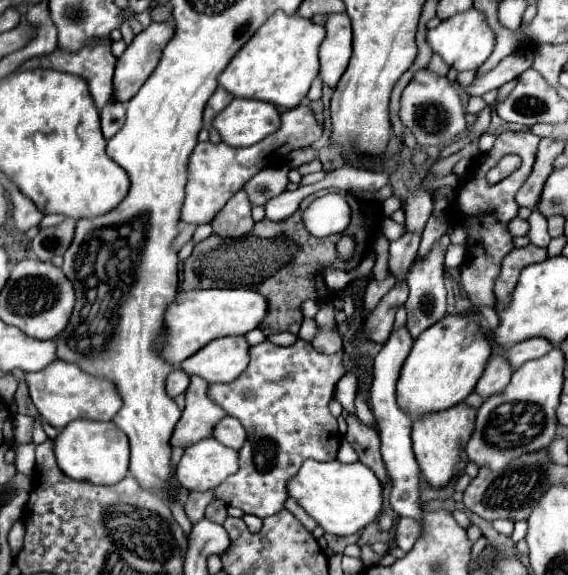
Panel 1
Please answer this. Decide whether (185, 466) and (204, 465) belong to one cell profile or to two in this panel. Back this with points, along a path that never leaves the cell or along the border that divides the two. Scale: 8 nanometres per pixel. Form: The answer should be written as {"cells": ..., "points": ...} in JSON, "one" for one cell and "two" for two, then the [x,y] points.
{"cells":"one","points":[[195,465]]}

